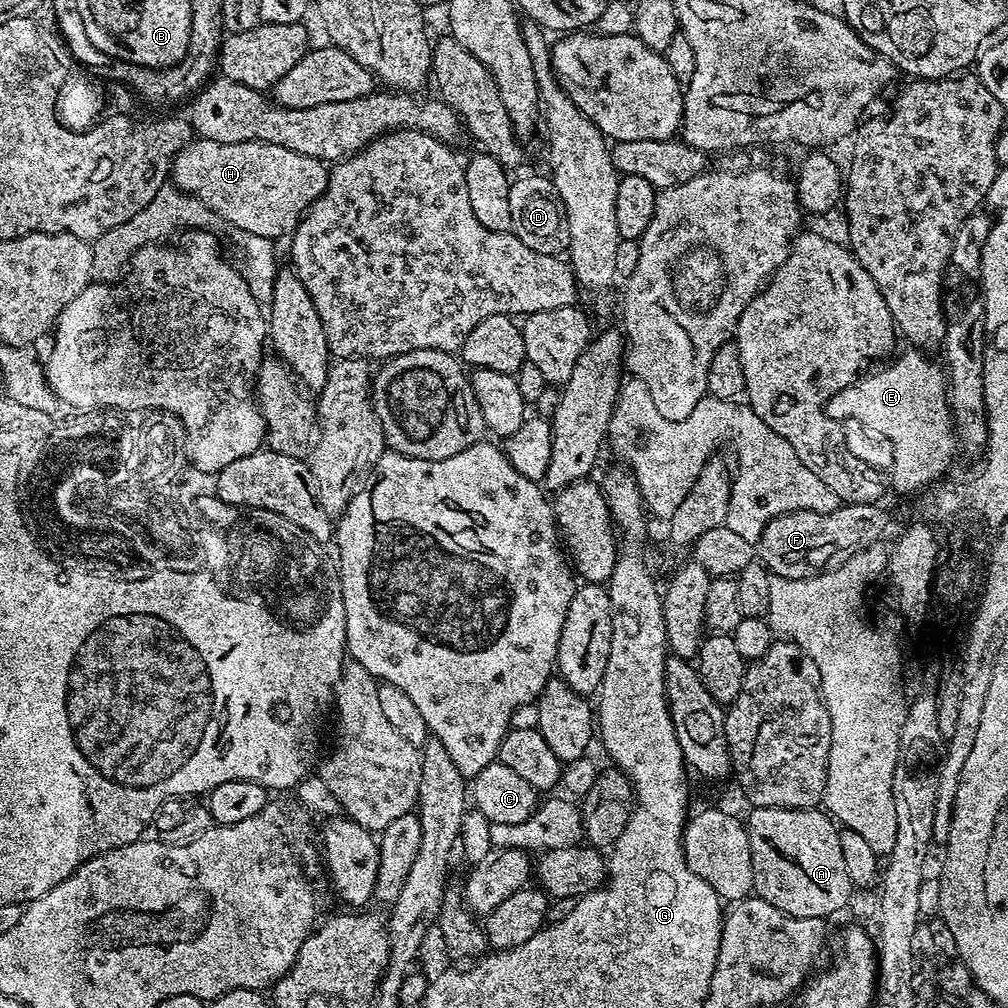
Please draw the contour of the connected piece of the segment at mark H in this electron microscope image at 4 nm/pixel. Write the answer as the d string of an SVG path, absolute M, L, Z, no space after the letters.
M196 138L176 156L172 164L171 179L180 191L198 197L211 210L213 217L220 219L221 216L226 223L241 228L248 236L261 236L276 242L279 241L279 236L288 238L296 231L310 205L326 190L329 171L329 165L325 161L270 142L251 140L227 144Z

